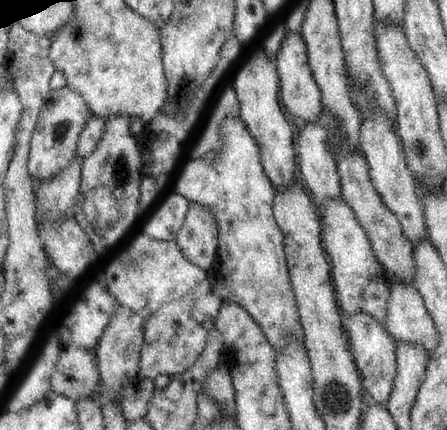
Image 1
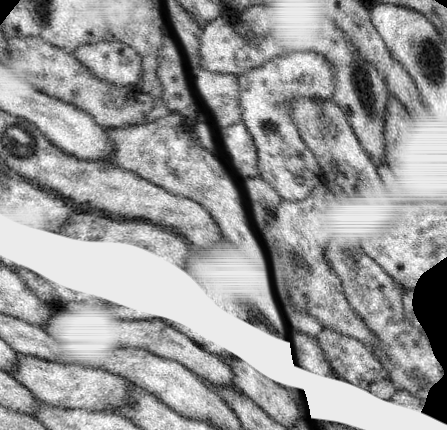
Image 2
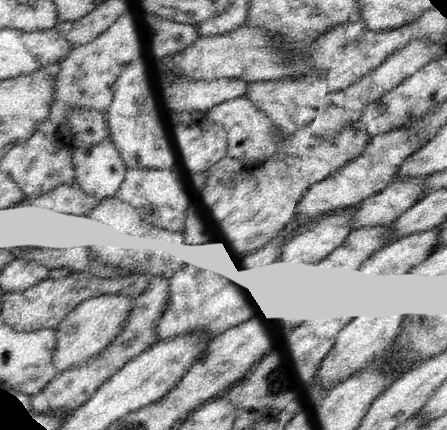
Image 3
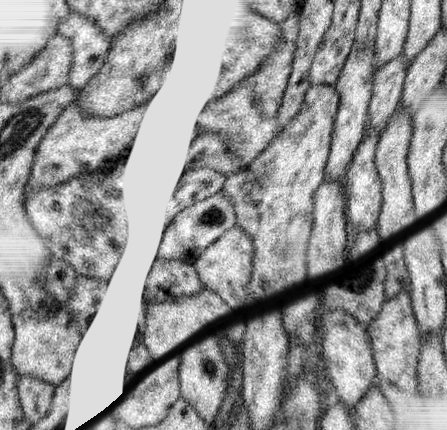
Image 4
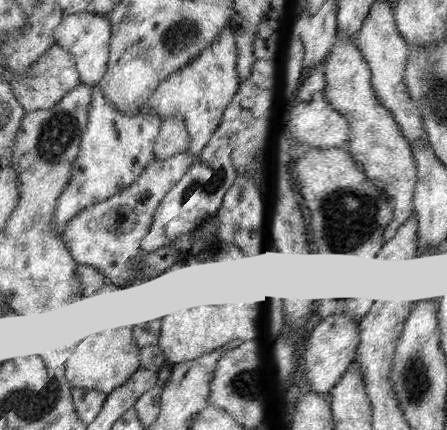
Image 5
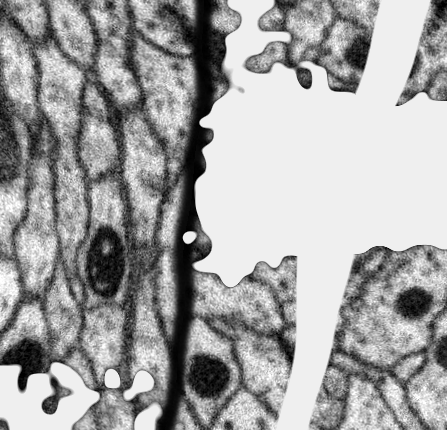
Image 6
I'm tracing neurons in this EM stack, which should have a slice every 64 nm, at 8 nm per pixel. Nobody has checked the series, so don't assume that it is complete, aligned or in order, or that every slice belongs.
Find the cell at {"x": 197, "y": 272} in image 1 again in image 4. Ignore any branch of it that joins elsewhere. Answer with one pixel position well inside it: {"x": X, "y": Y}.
{"x": 168, "y": 280}

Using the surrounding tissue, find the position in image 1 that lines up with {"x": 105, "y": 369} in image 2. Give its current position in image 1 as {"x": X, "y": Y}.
{"x": 410, "y": 184}

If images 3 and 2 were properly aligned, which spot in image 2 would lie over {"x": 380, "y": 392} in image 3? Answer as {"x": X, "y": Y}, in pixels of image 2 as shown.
{"x": 126, "y": 415}

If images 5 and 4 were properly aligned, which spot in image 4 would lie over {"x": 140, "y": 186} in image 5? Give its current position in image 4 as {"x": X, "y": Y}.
{"x": 110, "y": 178}

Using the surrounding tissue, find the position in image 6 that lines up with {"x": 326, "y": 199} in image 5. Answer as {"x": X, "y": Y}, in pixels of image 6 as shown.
{"x": 114, "y": 245}

